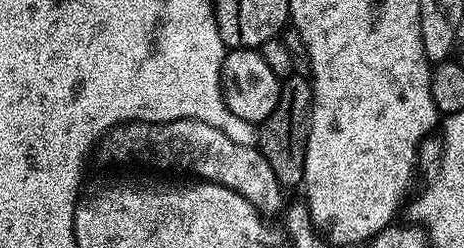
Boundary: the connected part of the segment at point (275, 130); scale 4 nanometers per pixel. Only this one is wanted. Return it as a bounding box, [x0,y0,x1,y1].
[255,76,313,187]

